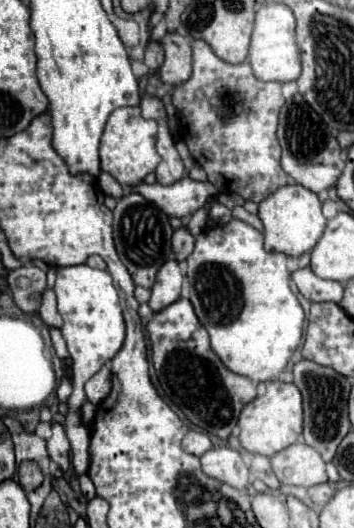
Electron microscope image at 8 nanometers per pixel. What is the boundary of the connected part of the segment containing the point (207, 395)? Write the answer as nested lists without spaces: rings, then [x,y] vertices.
[[[179,298],[155,312],[147,322],[147,332],[153,368],[167,398],[195,426],[213,436],[227,438],[233,432],[243,406],[257,396],[255,384],[249,378],[231,372],[211,350],[209,334],[201,326],[193,304],[187,298]]]

